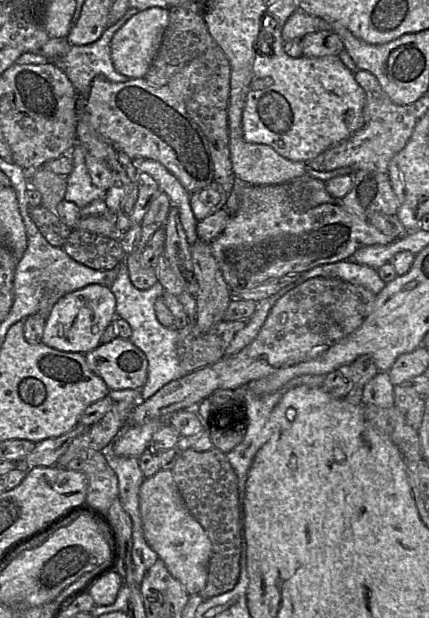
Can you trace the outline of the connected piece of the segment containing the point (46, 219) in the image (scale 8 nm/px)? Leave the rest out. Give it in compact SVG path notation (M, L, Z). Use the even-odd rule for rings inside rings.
M39 205L30 207L30 216L49 244L63 247L72 229L59 218L55 211Z

